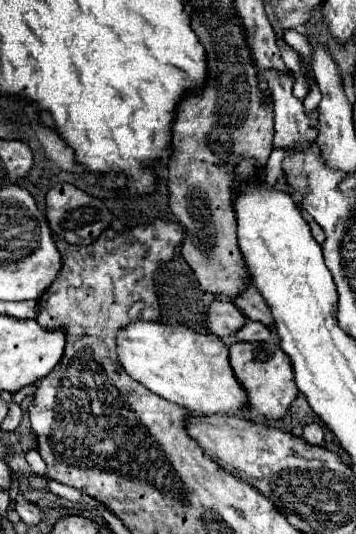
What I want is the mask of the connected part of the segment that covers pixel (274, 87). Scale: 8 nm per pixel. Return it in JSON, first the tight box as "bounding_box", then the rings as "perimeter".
{"bounding_box":[265,72,317,152],"perimeter":[[[265,72],[269,88],[273,92],[275,112],[275,136],[273,148],[289,152],[289,146],[309,146],[317,138],[317,120],[311,120],[303,112],[303,102],[291,92],[293,78],[287,74]]]}

